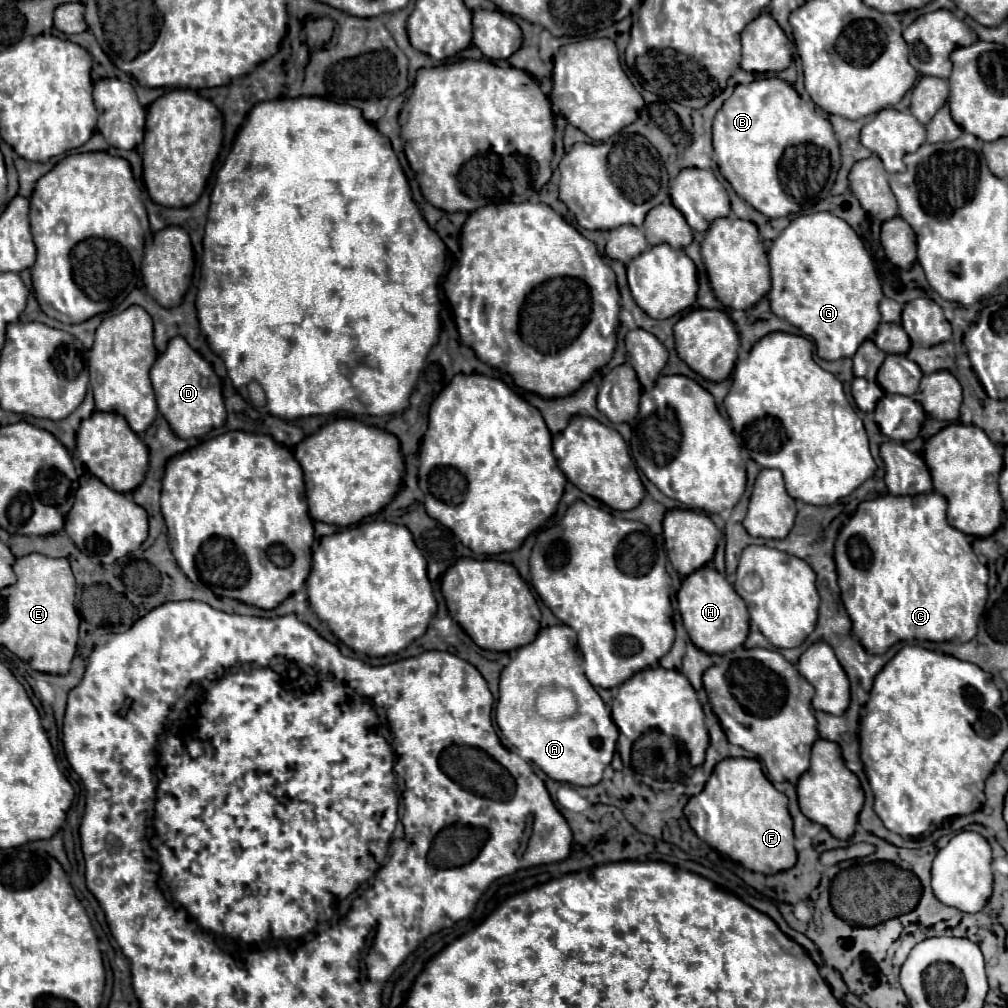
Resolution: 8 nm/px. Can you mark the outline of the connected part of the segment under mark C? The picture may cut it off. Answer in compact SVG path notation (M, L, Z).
M931 491L931 493L921 493L921 495L913 495L913 497L897 497L897 495L881 495L877 499L871 501L863 501L859 503L855 515L849 517L849 521L841 527L837 541L835 541L835 551L833 551L833 559L837 565L837 577L839 577L839 589L841 589L841 599L843 605L847 609L847 615L853 623L853 633L857 635L857 639L861 641L861 645L865 647L867 653L879 655L885 653L889 647L893 647L899 641L909 641L909 639L921 639L921 641L971 641L977 635L977 623L981 617L981 611L985 607L985 599L987 599L987 579L989 579L987 567L979 563L979 559L975 557L965 533L957 531L955 527L951 527L945 519L945 497Z

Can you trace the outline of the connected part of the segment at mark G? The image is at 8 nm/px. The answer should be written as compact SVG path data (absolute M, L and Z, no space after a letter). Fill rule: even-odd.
M816 212L799 215L791 225L773 241L769 249L769 263L771 263L771 311L787 319L791 325L799 327L801 333L813 337L817 345L817 355L825 361L853 357L857 347L869 339L877 325L881 323L879 301L883 299L874 260L862 239L851 229L847 221L830 212Z

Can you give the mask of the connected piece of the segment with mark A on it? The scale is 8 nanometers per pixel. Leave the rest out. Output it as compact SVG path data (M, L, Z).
M543 627L535 641L519 647L513 653L511 663L501 671L495 721L505 745L523 759L535 763L547 777L561 783L589 787L601 781L605 767L611 763L619 731L611 719L610 706L605 704L595 687L589 683L581 663L583 659L577 647L577 633L571 627Z

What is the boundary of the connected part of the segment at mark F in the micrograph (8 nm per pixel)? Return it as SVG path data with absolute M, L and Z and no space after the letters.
M729 757L715 765L703 791L689 799L685 817L697 837L719 853L729 855L749 871L773 875L791 869L797 861L793 821L787 805L789 799L763 775L763 767L757 759Z

